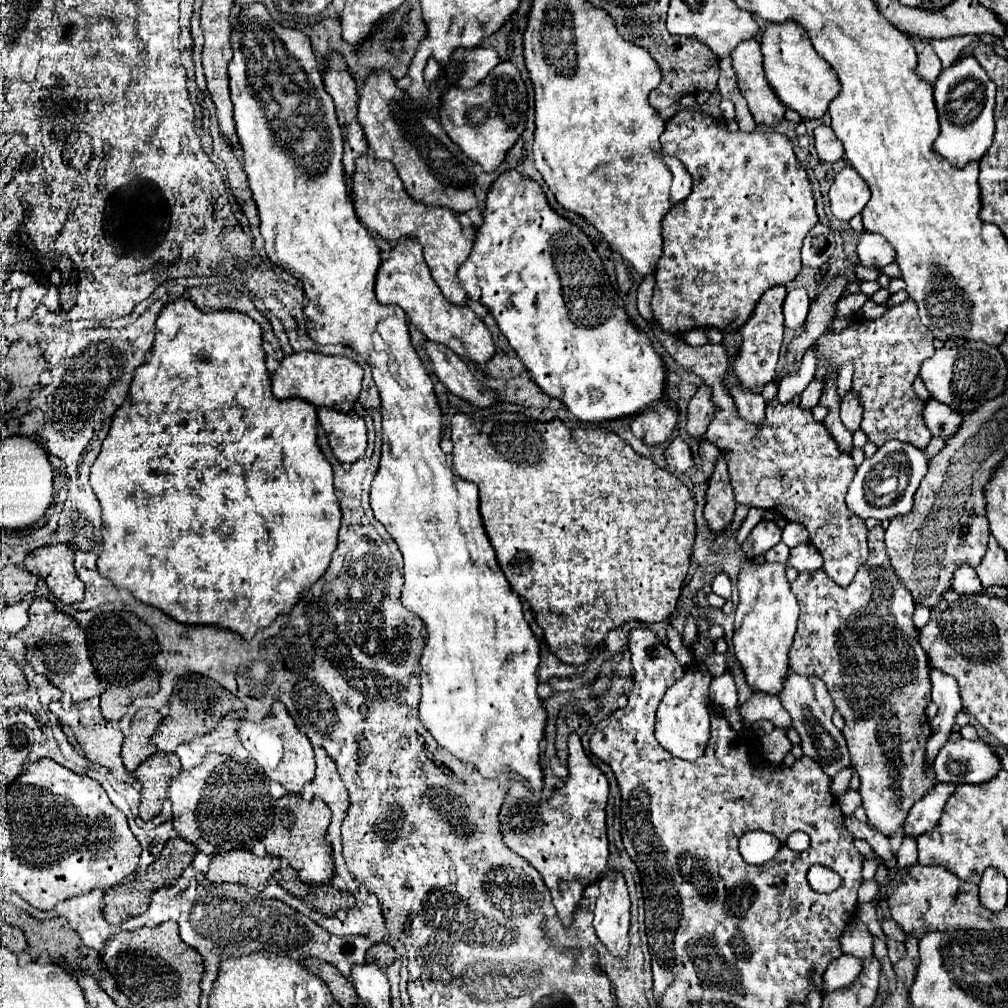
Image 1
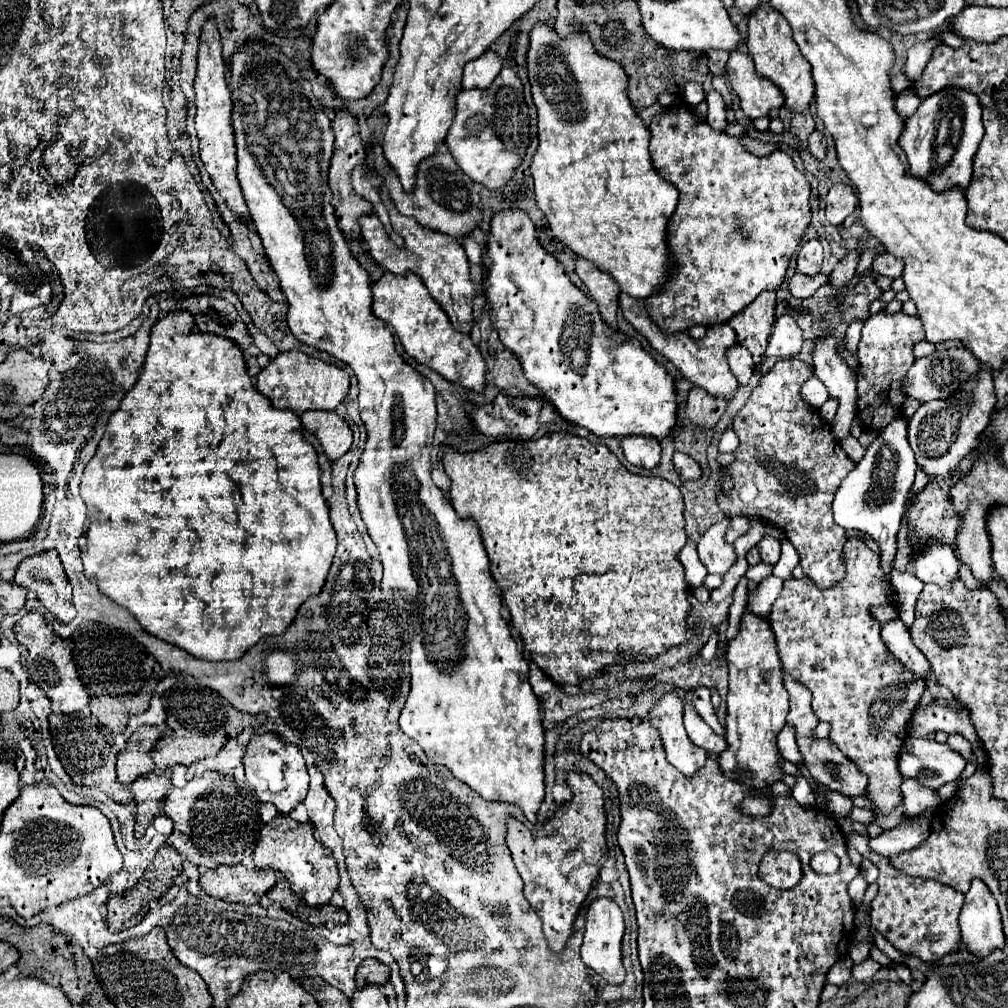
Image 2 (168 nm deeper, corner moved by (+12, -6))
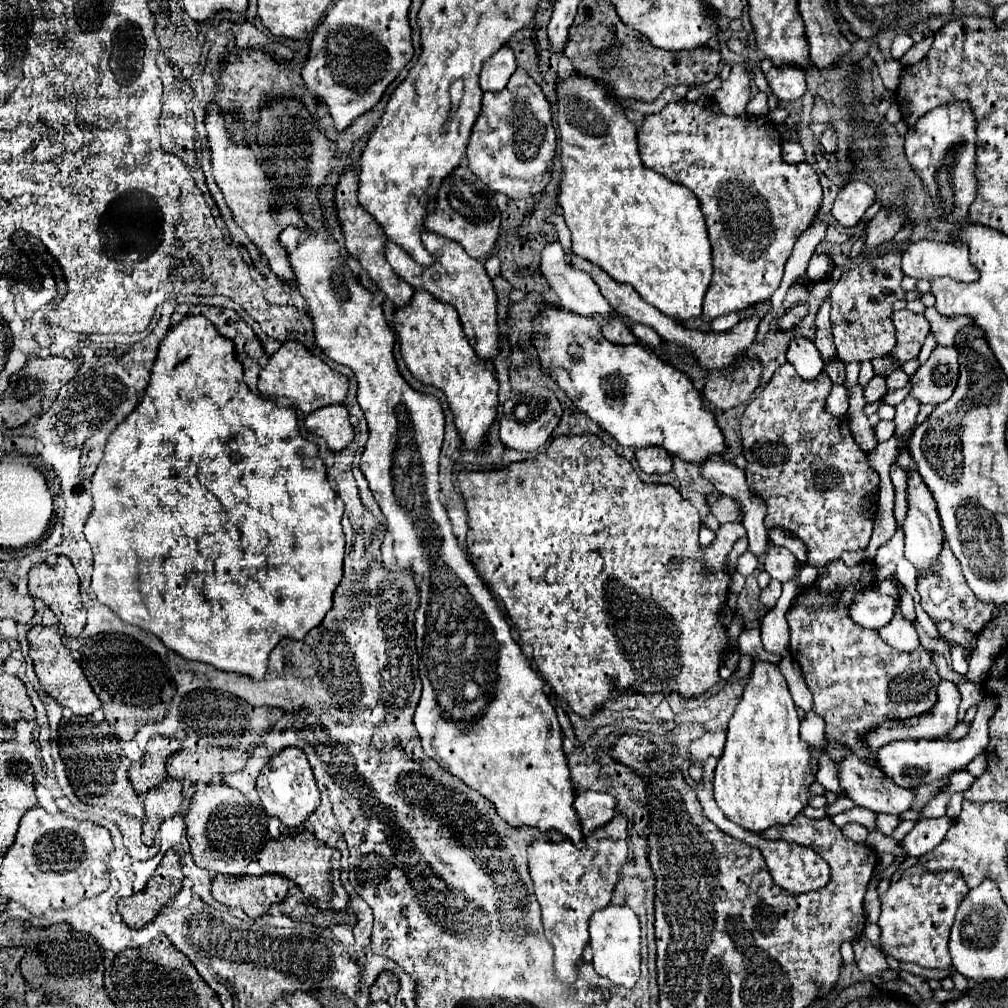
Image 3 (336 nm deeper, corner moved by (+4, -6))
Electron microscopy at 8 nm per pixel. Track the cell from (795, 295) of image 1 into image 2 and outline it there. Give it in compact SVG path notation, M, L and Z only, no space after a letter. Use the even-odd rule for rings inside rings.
M784 314L784 316L776 318L776 322L774 322L774 332L770 336L766 356L780 356L780 358L796 356L802 348L802 342L804 342L802 330L798 328L798 324L794 322L792 316Z

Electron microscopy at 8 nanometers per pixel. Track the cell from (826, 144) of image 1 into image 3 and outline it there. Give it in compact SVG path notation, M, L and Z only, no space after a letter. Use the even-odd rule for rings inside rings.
M828 126L828 128L822 132L822 136L820 136L820 144L822 144L824 152L828 152L828 154L836 152L836 132L834 132L832 126Z

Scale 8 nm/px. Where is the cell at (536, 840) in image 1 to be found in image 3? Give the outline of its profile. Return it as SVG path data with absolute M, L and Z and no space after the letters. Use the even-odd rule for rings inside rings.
M616 814L608 824L584 838L584 848L576 848L572 840L534 840L528 846L528 870L534 882L534 894L542 908L546 938L554 946L556 976L562 982L570 984L576 980L576 962L582 958L584 946L588 944L588 920L596 910L610 904L618 870L628 856L626 826L628 818Z

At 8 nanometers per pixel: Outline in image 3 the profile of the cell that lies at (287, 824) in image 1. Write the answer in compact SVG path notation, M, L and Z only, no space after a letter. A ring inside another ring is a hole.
M302 830L300 834L294 836L278 836L270 838L264 842L262 850L256 856L256 862L270 874L280 874L284 878L294 880L302 894L312 900L318 908L328 908L328 910L344 910L348 902L348 892L342 892L342 882L340 882L340 852L336 848L326 846L320 842L312 832Z

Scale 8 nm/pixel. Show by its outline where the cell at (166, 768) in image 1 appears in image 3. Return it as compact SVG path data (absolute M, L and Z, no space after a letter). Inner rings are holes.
M164 780L156 788L150 788L144 798L144 838L152 838L166 818L180 812L182 806L182 780Z

